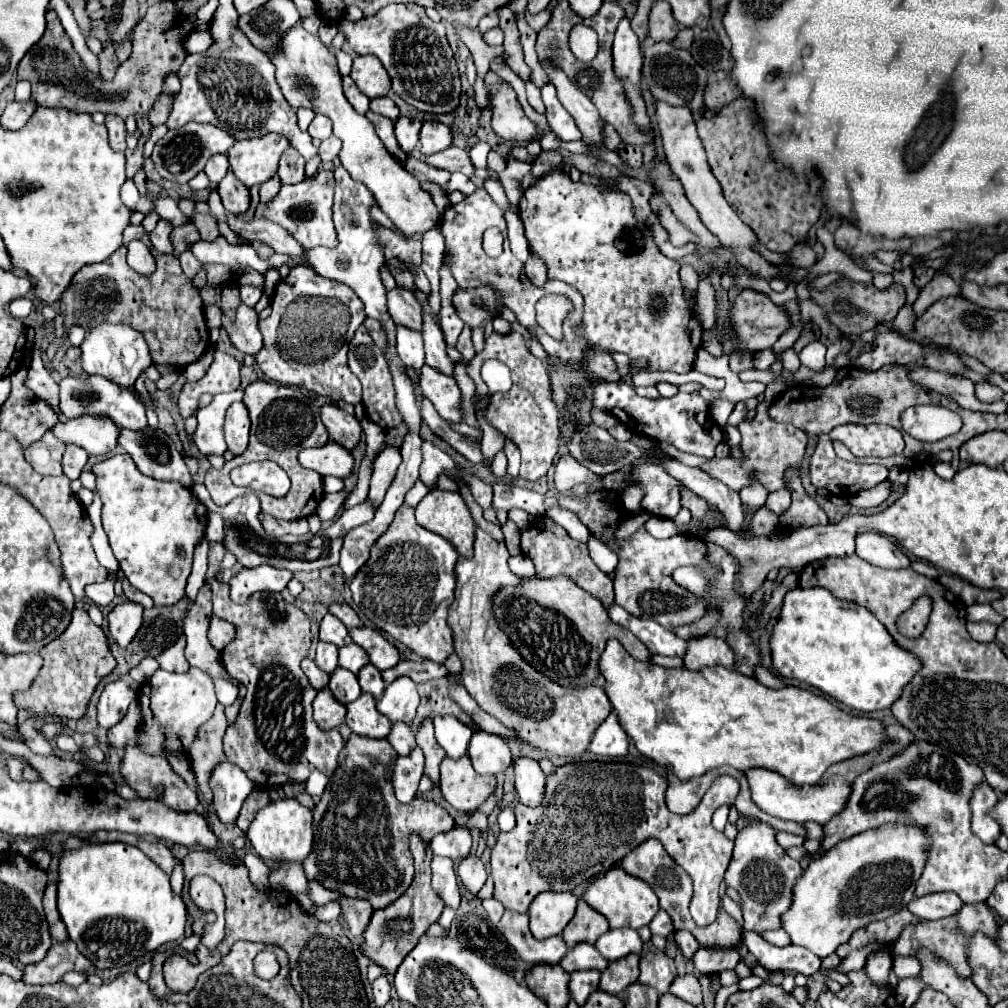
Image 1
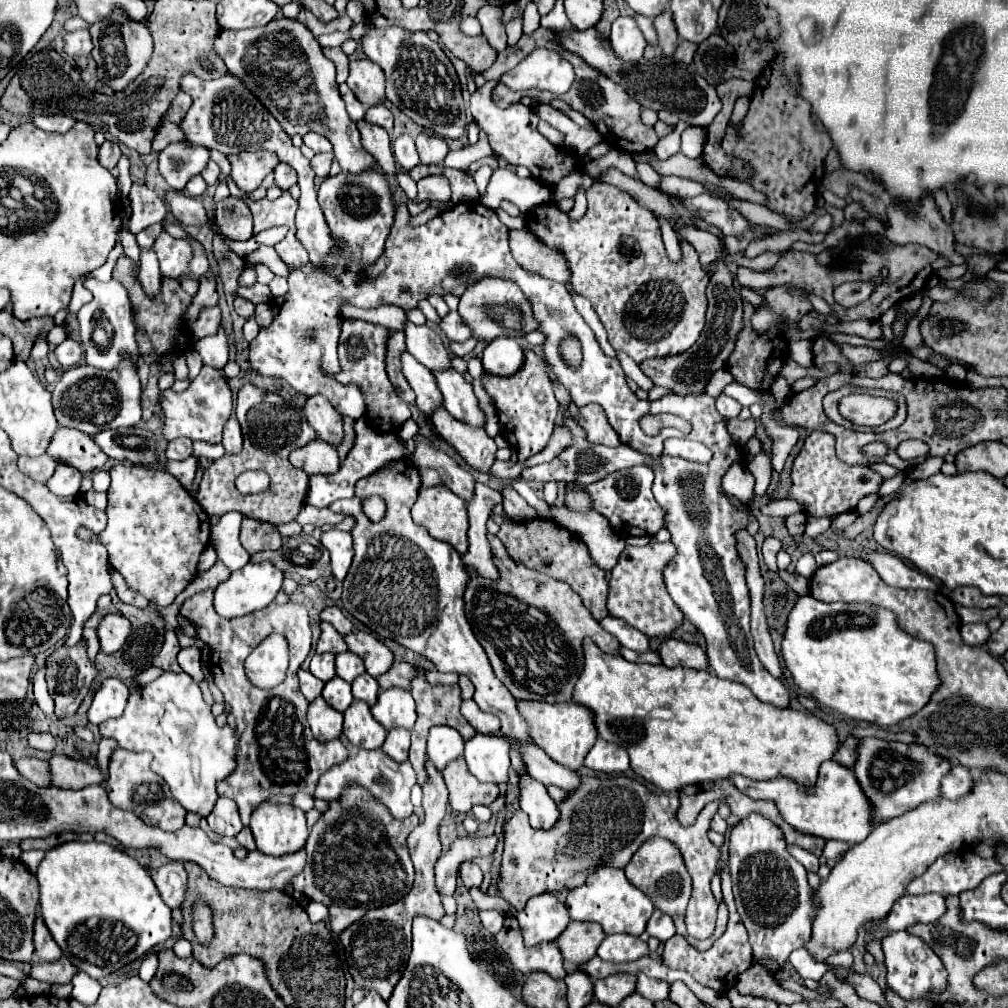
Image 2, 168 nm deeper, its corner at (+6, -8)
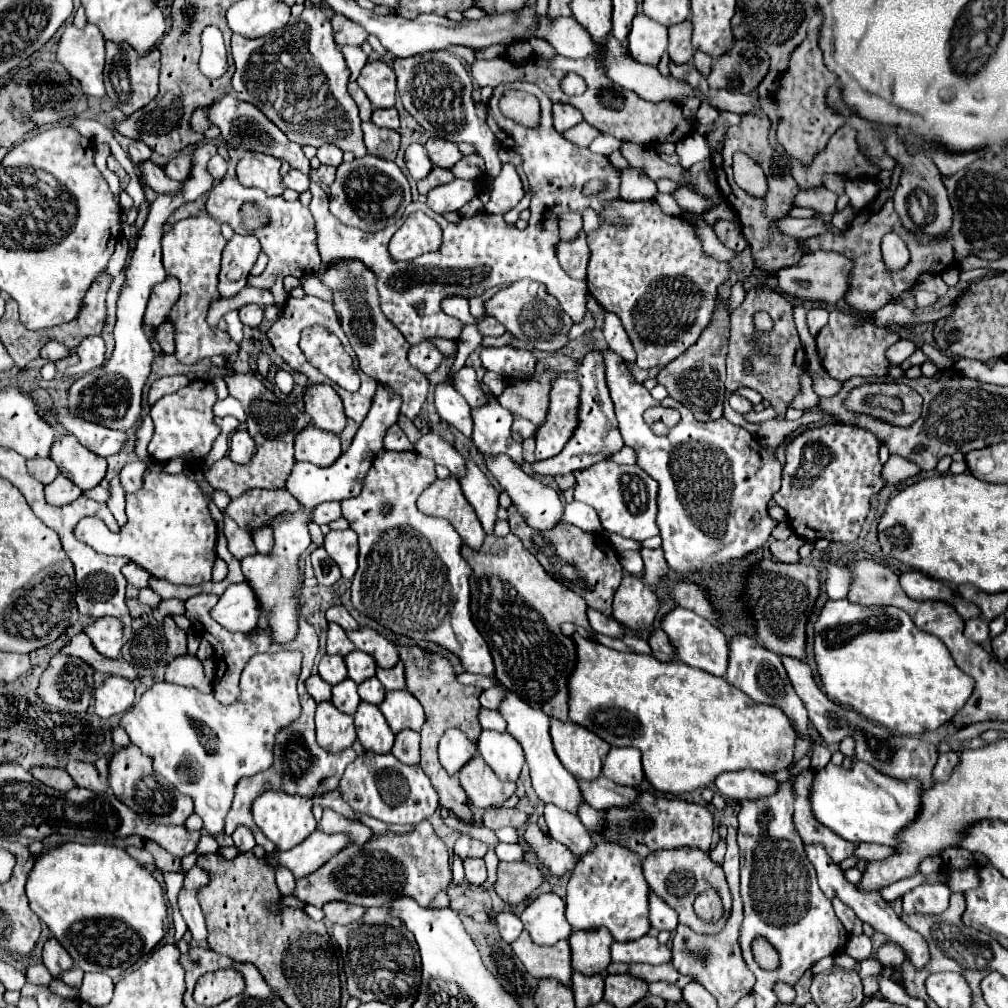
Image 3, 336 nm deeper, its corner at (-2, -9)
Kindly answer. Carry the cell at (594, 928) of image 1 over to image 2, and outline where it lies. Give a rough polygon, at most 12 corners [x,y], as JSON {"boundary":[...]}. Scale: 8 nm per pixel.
{"boundary":[[570,922],[558,936],[566,962],[580,966],[596,956],[602,926]]}

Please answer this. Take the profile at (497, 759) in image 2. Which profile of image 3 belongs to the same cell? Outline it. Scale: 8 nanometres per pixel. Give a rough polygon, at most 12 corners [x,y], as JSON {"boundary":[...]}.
{"boundary":[[482,731],[478,751],[498,779],[518,781],[524,765],[510,733]]}

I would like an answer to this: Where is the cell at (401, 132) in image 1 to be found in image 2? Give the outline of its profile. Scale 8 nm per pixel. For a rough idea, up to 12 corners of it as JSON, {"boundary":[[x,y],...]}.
{"boundary":[[410,134],[398,136],[392,144],[398,164],[412,170],[418,152]]}

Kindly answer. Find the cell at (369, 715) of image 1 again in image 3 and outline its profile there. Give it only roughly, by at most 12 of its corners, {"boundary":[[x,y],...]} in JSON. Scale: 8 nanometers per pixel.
{"boundary":[[360,703],[354,715],[358,741],[366,751],[388,753],[394,733],[382,711]]}

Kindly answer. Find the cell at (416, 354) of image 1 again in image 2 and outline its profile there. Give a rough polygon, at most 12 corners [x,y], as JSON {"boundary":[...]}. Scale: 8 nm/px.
{"boundary":[[410,352],[400,356],[402,374],[426,414],[442,404],[432,372]]}

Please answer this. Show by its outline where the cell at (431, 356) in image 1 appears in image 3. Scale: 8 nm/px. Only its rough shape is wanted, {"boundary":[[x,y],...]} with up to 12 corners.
{"boundary":[[496,401],[474,409],[472,441],[482,455],[524,463],[510,435],[514,417]]}

